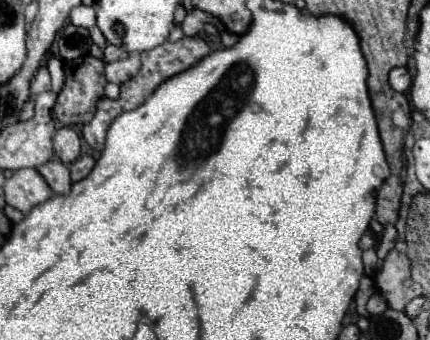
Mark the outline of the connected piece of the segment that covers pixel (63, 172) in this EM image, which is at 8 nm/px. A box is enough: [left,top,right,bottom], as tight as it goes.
[38,159,72,195]

